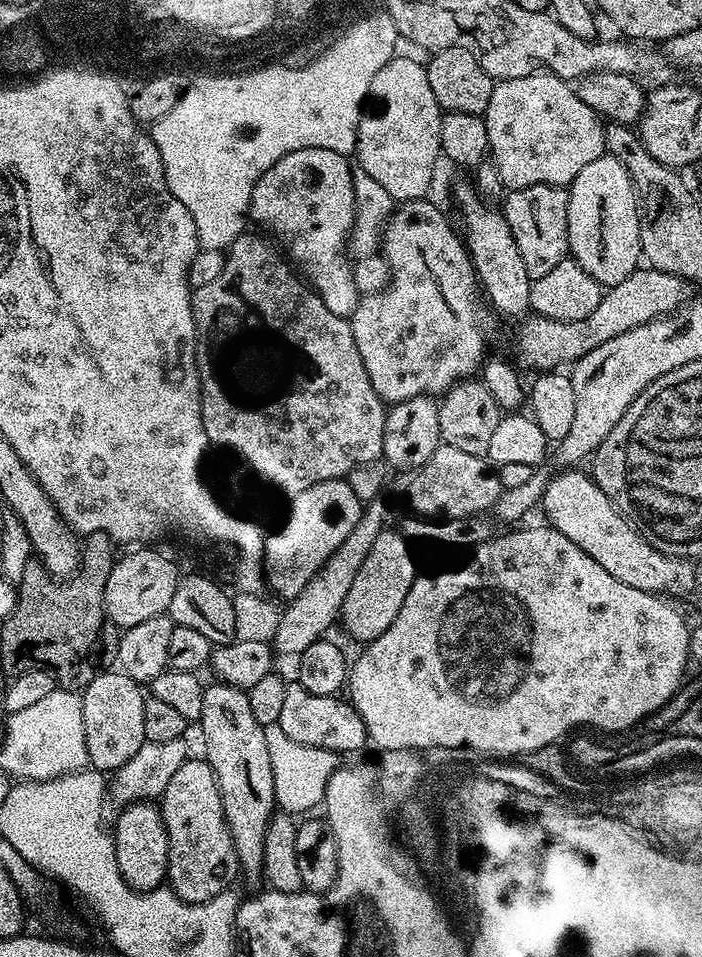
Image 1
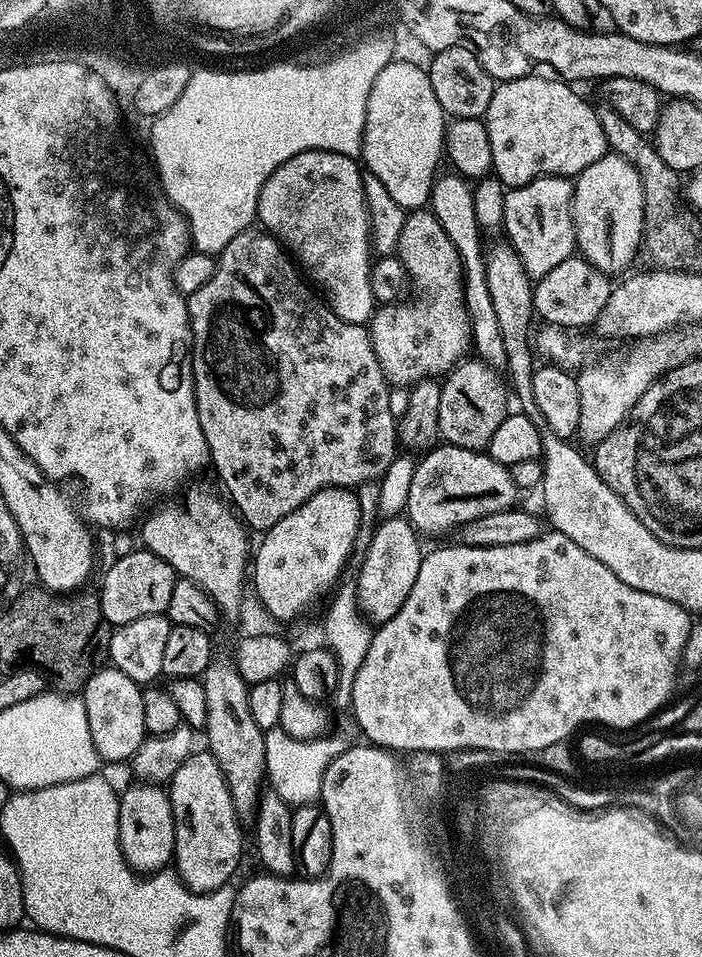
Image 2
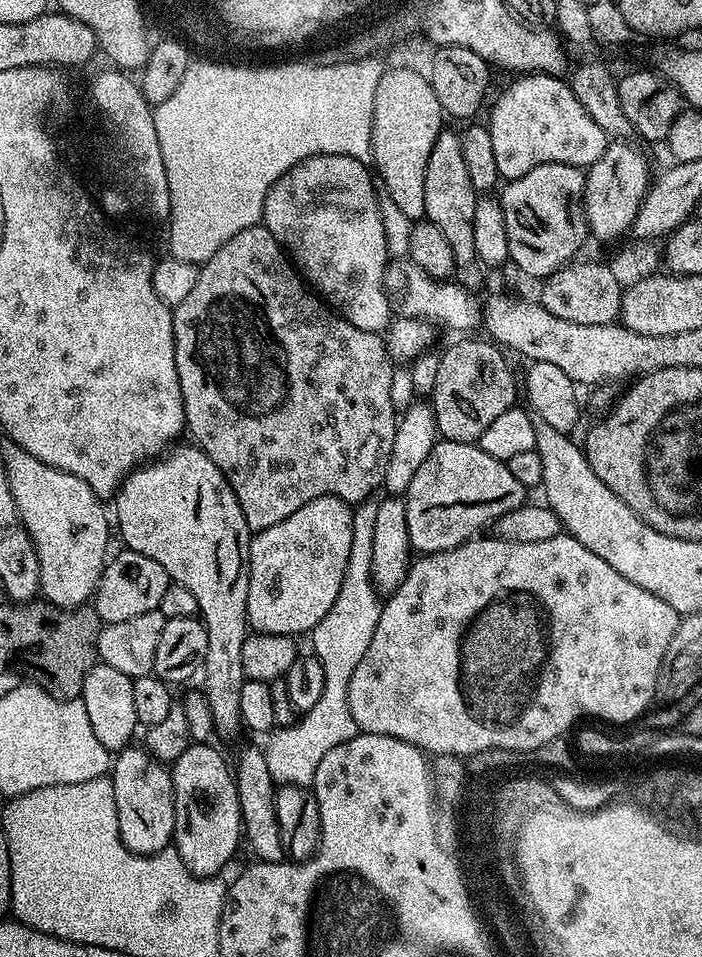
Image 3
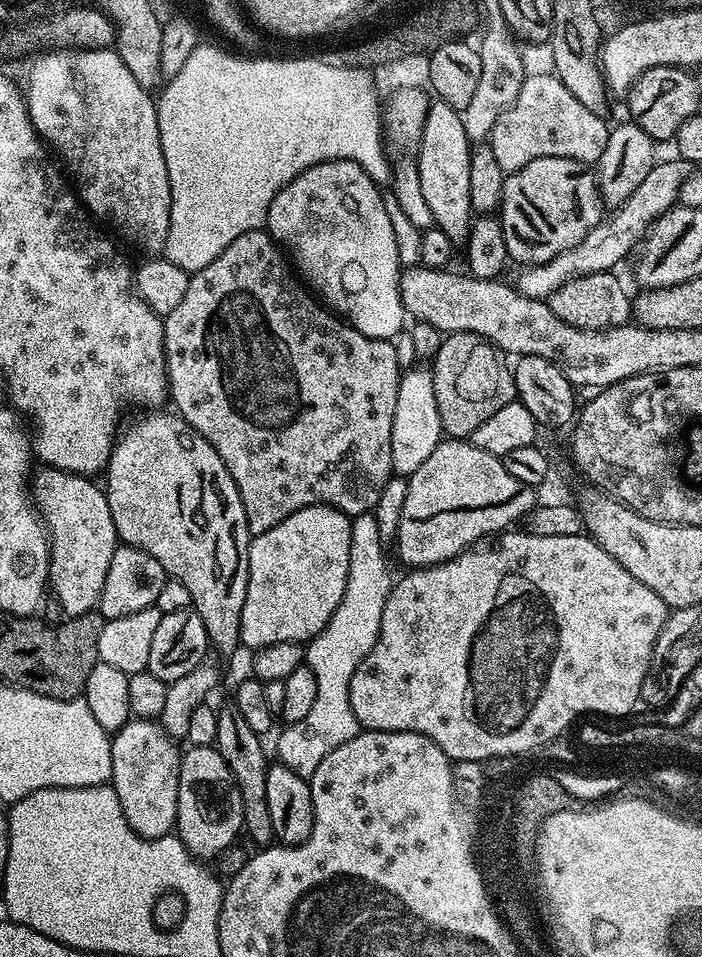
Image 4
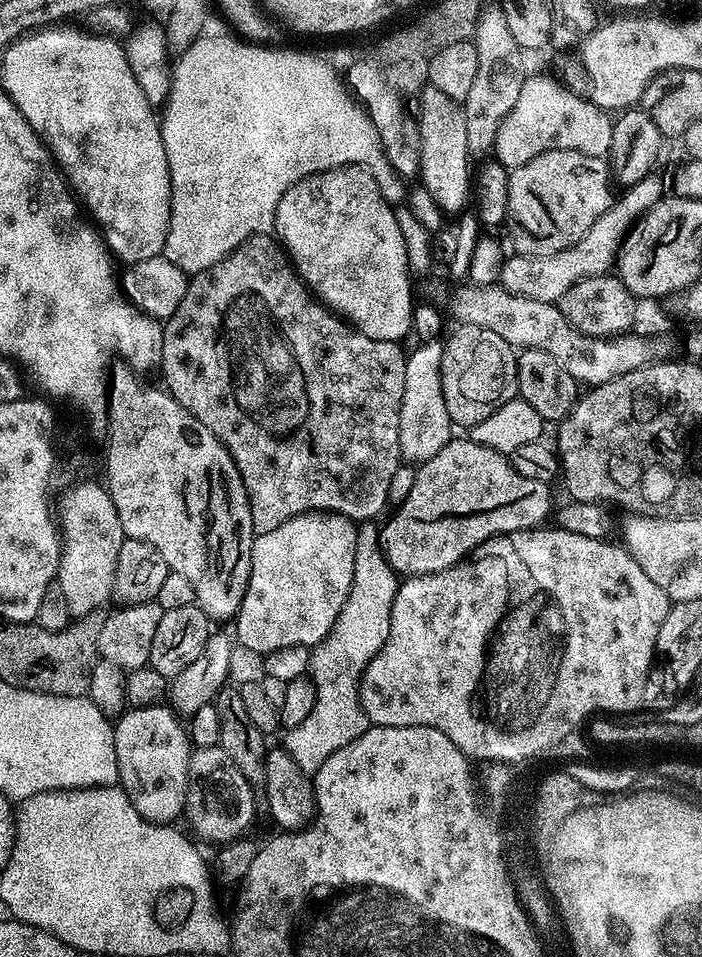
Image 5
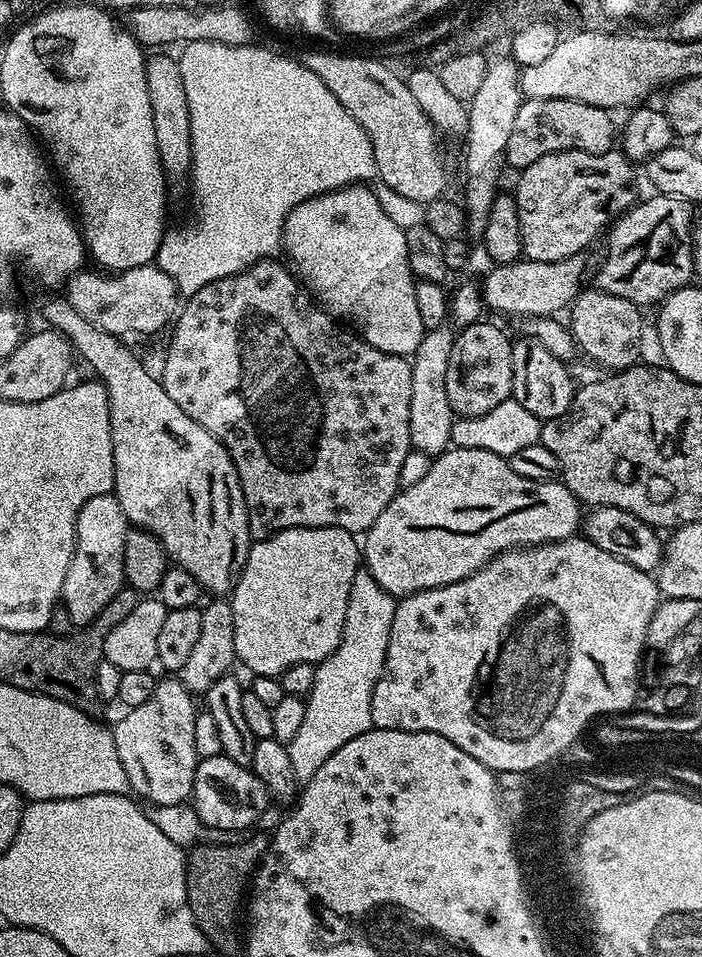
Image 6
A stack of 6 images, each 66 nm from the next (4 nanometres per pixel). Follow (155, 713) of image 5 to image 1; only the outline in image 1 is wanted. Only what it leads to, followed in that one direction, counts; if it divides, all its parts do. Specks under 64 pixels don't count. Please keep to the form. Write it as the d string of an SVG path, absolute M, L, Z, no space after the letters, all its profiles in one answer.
M137 800L123 805L114 827L114 850L118 868L124 881L135 892L149 892L161 887L168 875L168 831L159 807L147 800Z

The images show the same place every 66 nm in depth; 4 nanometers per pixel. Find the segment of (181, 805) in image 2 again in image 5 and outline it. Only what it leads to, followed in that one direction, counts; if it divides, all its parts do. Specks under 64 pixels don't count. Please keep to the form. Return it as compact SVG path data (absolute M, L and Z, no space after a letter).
M218 746L197 748L193 751L188 767L188 789L184 812L192 828L204 840L232 842L252 824L252 815L258 804L257 789L238 769L232 767L230 758Z

